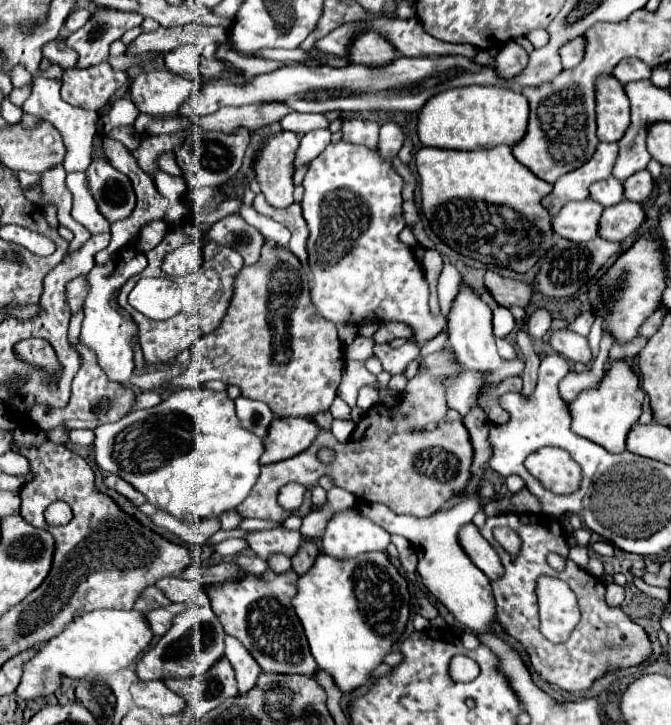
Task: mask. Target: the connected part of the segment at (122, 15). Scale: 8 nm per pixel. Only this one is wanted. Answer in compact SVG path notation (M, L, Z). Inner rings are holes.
M94 6L90 20L68 36L68 46L78 52L77 69L90 68L108 58L108 48L114 40L134 26L140 26L144 16L138 12L122 12L114 8Z

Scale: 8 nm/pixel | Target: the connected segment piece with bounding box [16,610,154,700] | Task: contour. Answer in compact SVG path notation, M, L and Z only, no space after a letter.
M94 610L72 620L64 632L44 644L36 656L28 662L28 672L22 674L22 682L16 688L20 698L40 698L60 688L62 676L84 678L104 672L118 672L126 668L136 656L152 642L152 630L144 612L138 610Z

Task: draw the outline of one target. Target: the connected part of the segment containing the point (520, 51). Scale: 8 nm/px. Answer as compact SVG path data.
M508 42L502 46L494 60L494 70L502 80L516 78L524 72L528 64L528 54L524 48L520 48L516 42Z

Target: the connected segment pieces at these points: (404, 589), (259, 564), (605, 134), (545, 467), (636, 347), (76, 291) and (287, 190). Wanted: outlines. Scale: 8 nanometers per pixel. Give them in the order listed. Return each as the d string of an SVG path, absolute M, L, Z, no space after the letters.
M366 552L344 560L332 558L328 554L318 554L312 568L298 578L296 586L298 592L292 598L292 606L304 626L304 634L320 670L328 670L336 678L336 684L342 692L350 692L366 684L370 680L370 672L382 664L382 658L398 642L408 622L410 594L404 576L384 552Z
M236 556L234 562L240 564L240 570L244 570L244 572L252 572L252 574L254 574L254 572L260 574L260 572L264 572L264 570L268 568L266 560L258 558L258 556Z
M614 76L600 78L596 84L596 114L600 142L618 142L630 126L630 102Z
M540 448L526 458L524 466L554 494L572 494L580 488L582 470L562 448Z
M635 338L630 344L614 344L609 352L609 360L635 358L647 342L648 340L645 338Z
M78 276L74 280L68 282L68 288L66 288L66 294L68 294L68 304L70 304L70 310L72 314L84 310L84 300L88 296L88 286L86 286L86 276Z
M278 132L264 138L262 150L254 164L260 188L274 208L288 208L294 202L294 158L300 140L294 132Z

